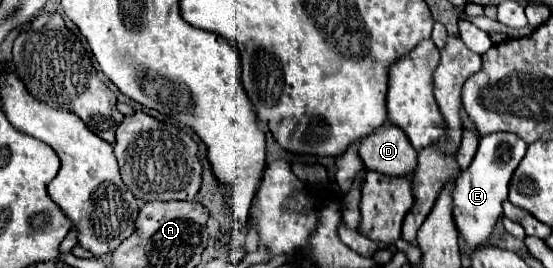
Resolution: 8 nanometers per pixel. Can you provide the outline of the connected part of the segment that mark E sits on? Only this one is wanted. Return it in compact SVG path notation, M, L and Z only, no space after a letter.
M495 132L489 136L481 136L479 140L479 150L467 170L463 170L455 178L455 186L451 192L453 198L453 222L463 236L465 244L469 248L477 248L479 244L489 244L493 226L503 214L501 202L507 198L509 192L509 180L523 160L527 152L527 144L517 136L509 132Z

